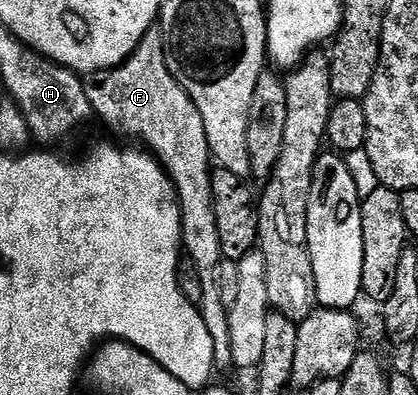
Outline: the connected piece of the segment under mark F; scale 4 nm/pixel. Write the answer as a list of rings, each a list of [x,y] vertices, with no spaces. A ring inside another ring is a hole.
[[[152,30],[145,34],[145,38],[141,38],[141,42],[137,46],[137,50],[133,50],[133,54],[121,66],[110,68],[108,72],[92,72],[83,80],[83,89],[87,95],[87,101],[91,107],[92,113],[96,117],[100,116],[109,127],[115,132],[120,132],[123,136],[132,136],[146,151],[150,152],[152,156],[158,160],[159,165],[167,172],[171,184],[175,187],[175,196],[179,200],[179,214],[181,216],[181,234],[183,235],[181,241],[182,251],[185,253],[186,259],[193,262],[193,266],[197,266],[197,274],[201,274],[201,303],[197,305],[199,309],[199,316],[205,322],[205,330],[209,332],[209,338],[213,338],[213,354],[215,355],[216,369],[222,368],[230,369],[233,365],[233,352],[231,350],[231,343],[229,342],[229,318],[227,317],[229,309],[223,305],[219,300],[217,294],[217,282],[215,281],[215,271],[217,266],[222,262],[223,255],[221,254],[221,238],[217,234],[217,216],[213,214],[213,192],[211,186],[211,174],[213,171],[213,161],[211,158],[211,151],[209,150],[209,138],[205,138],[205,124],[201,122],[201,114],[197,114],[197,106],[193,106],[193,102],[189,98],[189,94],[185,94],[185,90],[177,82],[177,78],[173,78],[173,74],[169,74],[169,70],[165,66],[165,50],[163,49],[163,34],[162,31]]]

